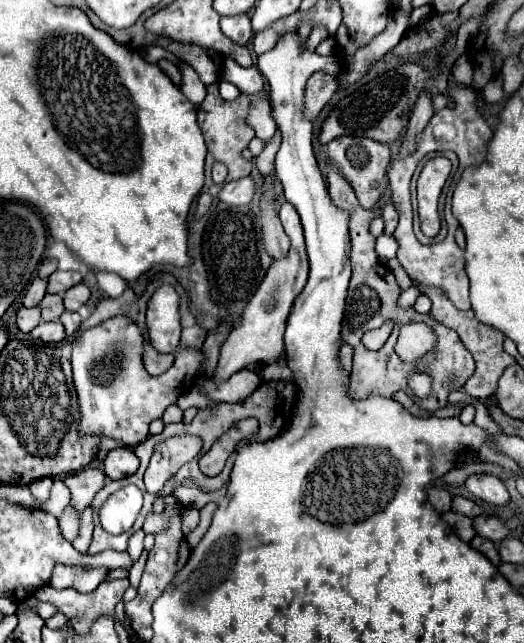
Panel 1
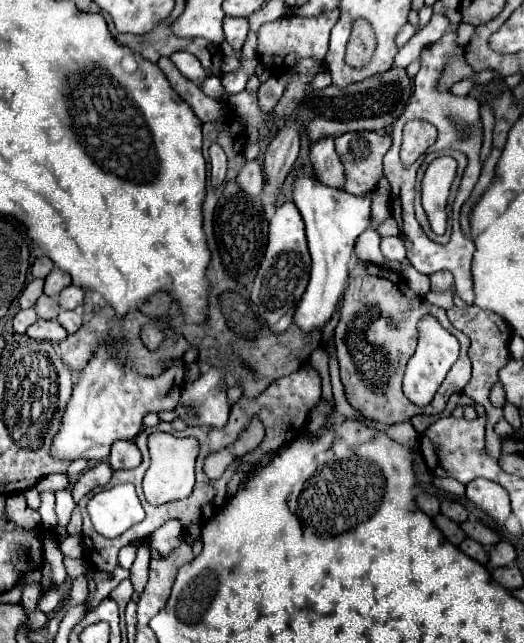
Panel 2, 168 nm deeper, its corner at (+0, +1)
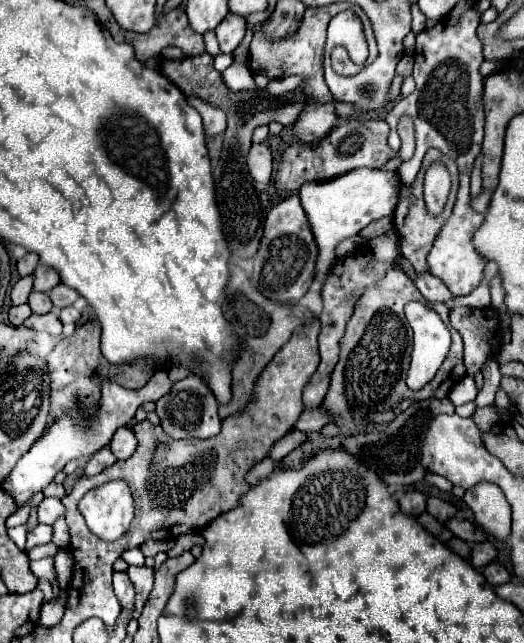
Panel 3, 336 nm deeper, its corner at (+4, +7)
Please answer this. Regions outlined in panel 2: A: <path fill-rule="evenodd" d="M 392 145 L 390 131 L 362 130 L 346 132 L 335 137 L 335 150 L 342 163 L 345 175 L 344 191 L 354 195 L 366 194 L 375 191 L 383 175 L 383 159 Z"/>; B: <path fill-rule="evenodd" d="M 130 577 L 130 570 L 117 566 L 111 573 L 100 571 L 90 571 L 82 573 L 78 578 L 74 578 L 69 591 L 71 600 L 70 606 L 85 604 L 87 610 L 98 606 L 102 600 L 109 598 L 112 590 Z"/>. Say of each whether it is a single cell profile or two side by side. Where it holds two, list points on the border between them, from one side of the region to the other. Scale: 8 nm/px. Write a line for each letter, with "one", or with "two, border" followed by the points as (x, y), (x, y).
A: one
B: two, border (88, 572), (86, 575), (88, 594), (85, 603)

